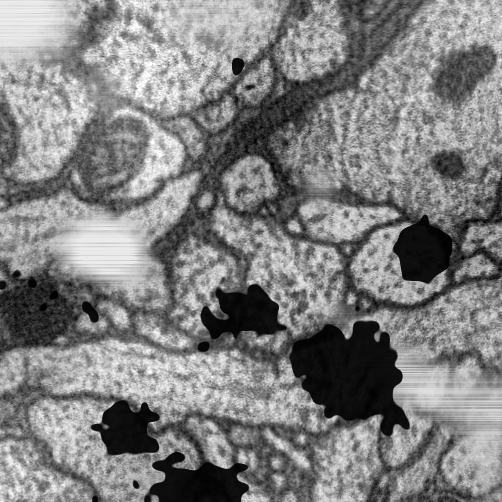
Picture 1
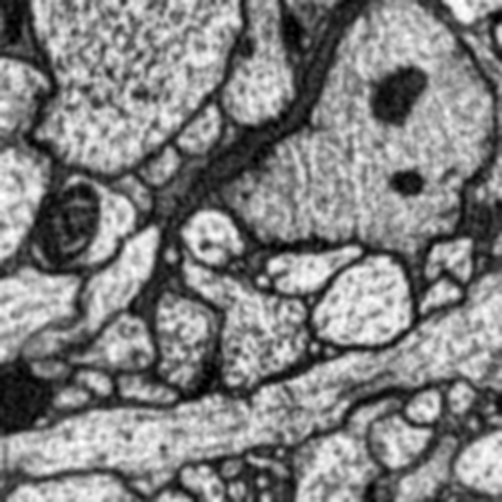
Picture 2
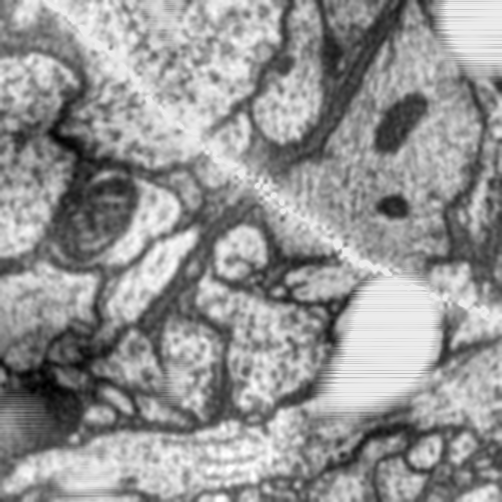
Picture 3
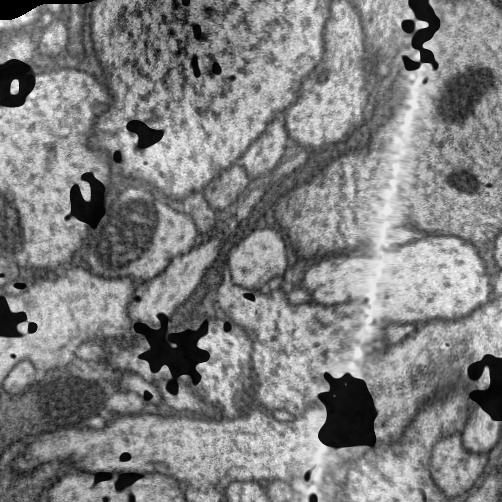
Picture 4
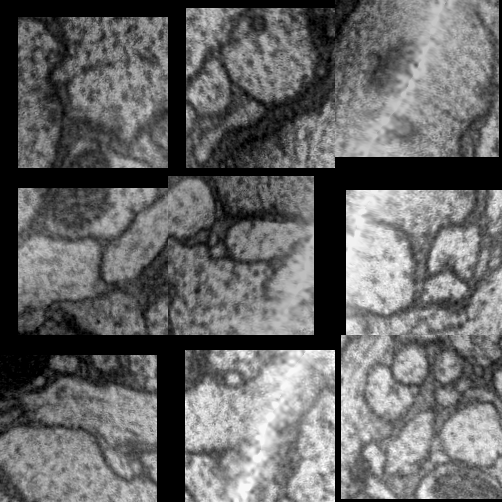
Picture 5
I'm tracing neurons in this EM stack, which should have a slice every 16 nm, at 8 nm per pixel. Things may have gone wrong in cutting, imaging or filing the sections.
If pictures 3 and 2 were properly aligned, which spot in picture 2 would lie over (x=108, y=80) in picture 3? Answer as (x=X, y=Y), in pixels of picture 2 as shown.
(x=75, y=81)

